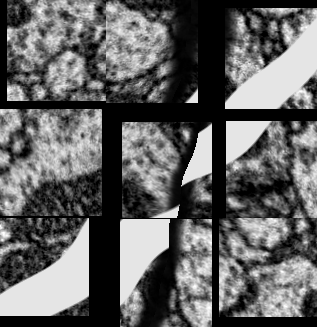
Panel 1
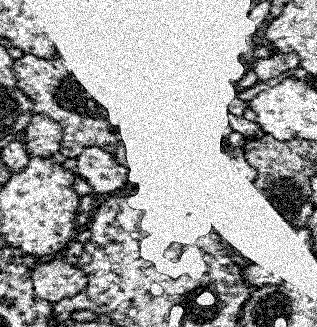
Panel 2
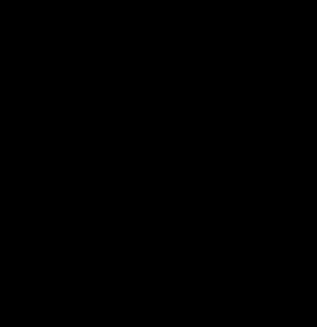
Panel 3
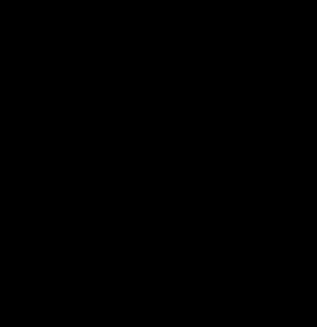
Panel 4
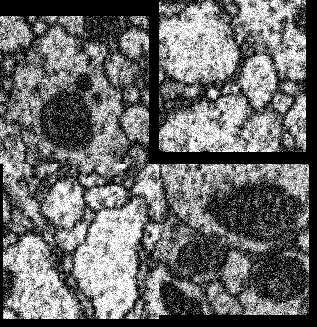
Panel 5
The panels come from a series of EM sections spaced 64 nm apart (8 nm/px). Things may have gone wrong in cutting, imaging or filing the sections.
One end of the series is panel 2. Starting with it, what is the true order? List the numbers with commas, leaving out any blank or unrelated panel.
2, 5, 1

